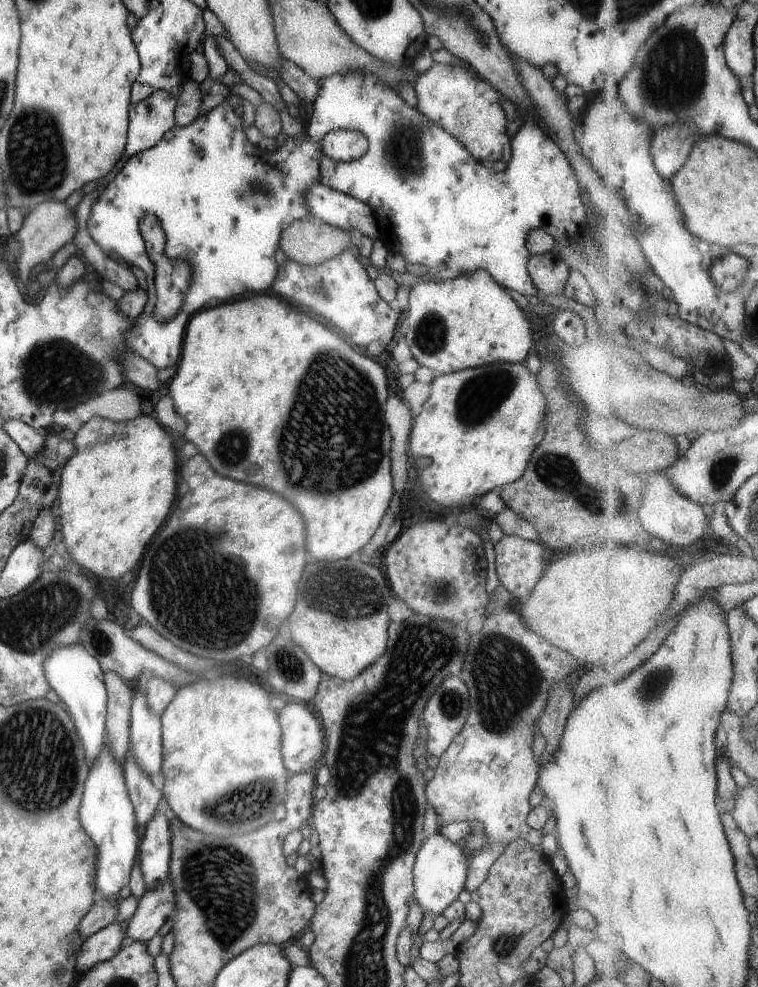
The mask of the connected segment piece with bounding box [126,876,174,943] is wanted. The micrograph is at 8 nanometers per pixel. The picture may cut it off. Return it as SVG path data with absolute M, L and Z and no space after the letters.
M169 876L161 886L147 889L140 896L136 910L128 919L126 943L147 941L156 934L159 927L174 912L174 890Z

